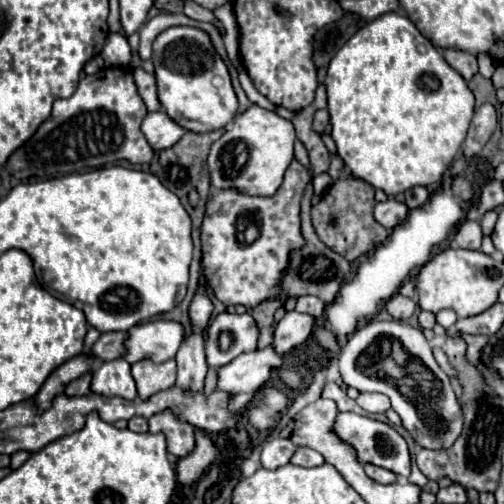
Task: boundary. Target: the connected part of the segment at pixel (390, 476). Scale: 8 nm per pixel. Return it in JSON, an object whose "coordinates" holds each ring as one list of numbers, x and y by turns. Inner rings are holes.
{"coordinates":[[366,463,366,465,364,465,364,471,366,471,366,475,368,475,370,479,374,479,376,483,394,483,394,481,396,481,396,475,394,475,392,471,384,469,384,467,376,467,376,465]]}

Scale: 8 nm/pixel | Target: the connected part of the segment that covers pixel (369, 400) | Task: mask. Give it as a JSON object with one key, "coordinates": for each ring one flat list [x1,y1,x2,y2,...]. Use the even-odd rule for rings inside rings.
{"coordinates":[[360,393,360,397,356,401,368,413,386,413,392,407,388,397,384,397,382,393]]}

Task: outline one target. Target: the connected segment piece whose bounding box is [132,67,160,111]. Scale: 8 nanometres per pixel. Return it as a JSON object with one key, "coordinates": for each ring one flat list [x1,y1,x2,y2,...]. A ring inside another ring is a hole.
{"coordinates":[[138,67,138,69,134,69,132,77,136,81,136,89,138,89,146,109,148,111,160,111,160,101,158,101,158,95,156,95,156,79,154,79,154,75,150,75,142,67]]}

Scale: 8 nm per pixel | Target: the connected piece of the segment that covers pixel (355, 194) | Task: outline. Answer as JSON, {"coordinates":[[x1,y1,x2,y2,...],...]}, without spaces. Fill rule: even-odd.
{"coordinates":[[332,155,328,173,334,177,336,183,324,193,322,201,312,207,312,225,324,245,328,245,332,251,340,253,348,261,356,261,360,255,366,255,370,249,374,249,374,245,382,243,390,231,372,217,372,209,376,205,372,185,346,175,344,163,336,155]]}

